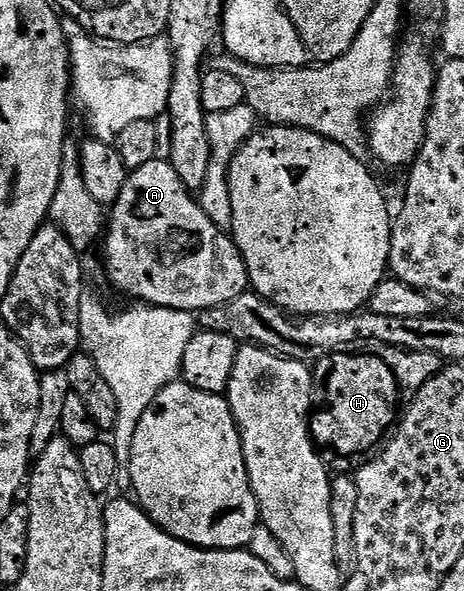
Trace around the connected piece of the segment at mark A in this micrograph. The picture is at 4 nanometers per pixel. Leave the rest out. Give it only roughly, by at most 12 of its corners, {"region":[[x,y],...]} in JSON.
{"region":[[171,162],[127,174],[103,269],[135,303],[195,313],[248,292],[234,240]]}

